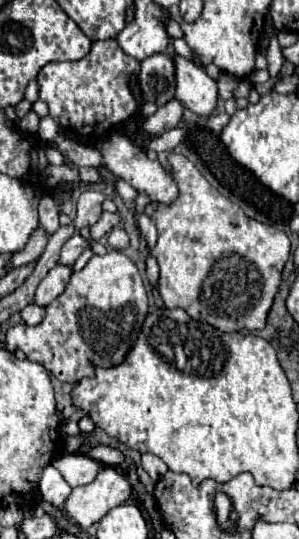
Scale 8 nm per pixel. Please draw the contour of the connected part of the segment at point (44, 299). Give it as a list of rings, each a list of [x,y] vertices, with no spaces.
[[[56,265],[54,269],[48,271],[48,275],[40,281],[36,293],[34,293],[34,305],[38,307],[48,307],[66,287],[68,279],[70,279],[70,267],[62,267],[62,265]]]

